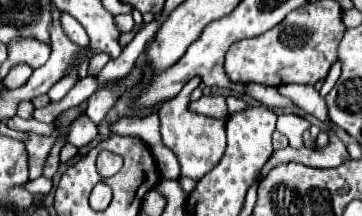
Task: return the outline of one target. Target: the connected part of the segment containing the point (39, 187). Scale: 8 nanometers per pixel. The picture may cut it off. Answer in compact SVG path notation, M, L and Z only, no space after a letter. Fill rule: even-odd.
M43 176L26 183L25 188L35 195L47 195L53 187L52 179L47 179Z

